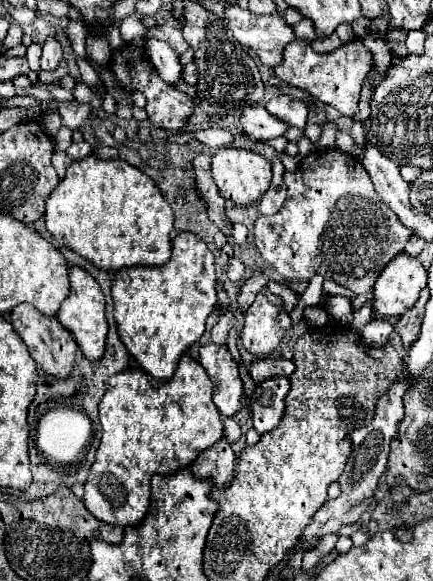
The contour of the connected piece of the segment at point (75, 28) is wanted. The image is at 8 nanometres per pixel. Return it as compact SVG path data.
M70 22L70 26L68 26L68 38L72 40L72 48L74 48L74 52L80 56L80 58L84 58L88 64L92 64L92 66L98 66L96 62L92 62L92 58L86 54L86 32L84 32L84 26L80 24L80 22Z

